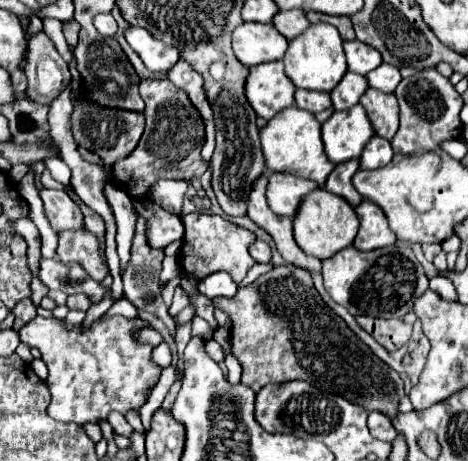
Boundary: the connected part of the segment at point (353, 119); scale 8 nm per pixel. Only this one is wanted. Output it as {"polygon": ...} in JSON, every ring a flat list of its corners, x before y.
{"polygon":[[361,104,353,106,351,110,335,110,323,124,325,154,333,164,359,158,363,146,373,134,373,126]]}

